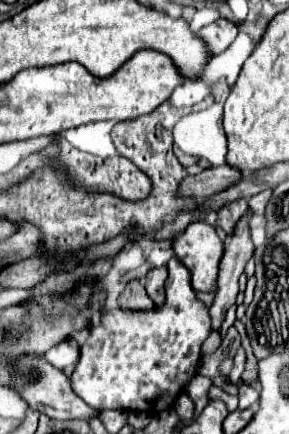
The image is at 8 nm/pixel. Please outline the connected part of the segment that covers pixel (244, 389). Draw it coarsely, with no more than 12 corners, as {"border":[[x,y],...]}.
{"border":[[240,385],[240,409],[254,407],[260,395],[248,385]]}

